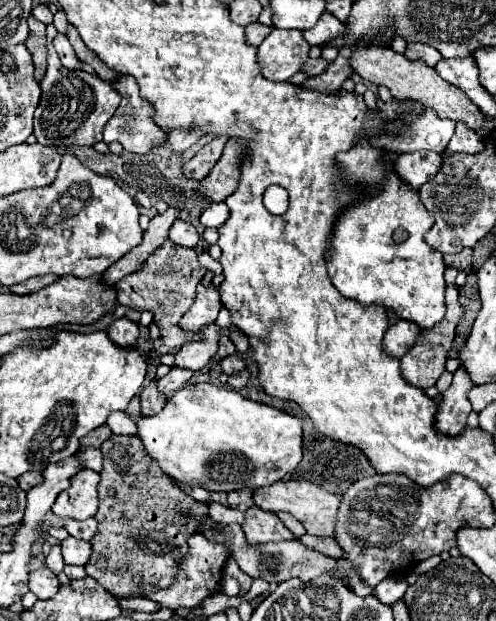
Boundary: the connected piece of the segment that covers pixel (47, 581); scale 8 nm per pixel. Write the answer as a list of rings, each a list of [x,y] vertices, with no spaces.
[[[43,567],[43,569],[31,571],[29,589],[31,589],[31,593],[37,595],[37,599],[53,597],[53,593],[57,593],[57,587],[59,587],[59,581],[51,569]]]

